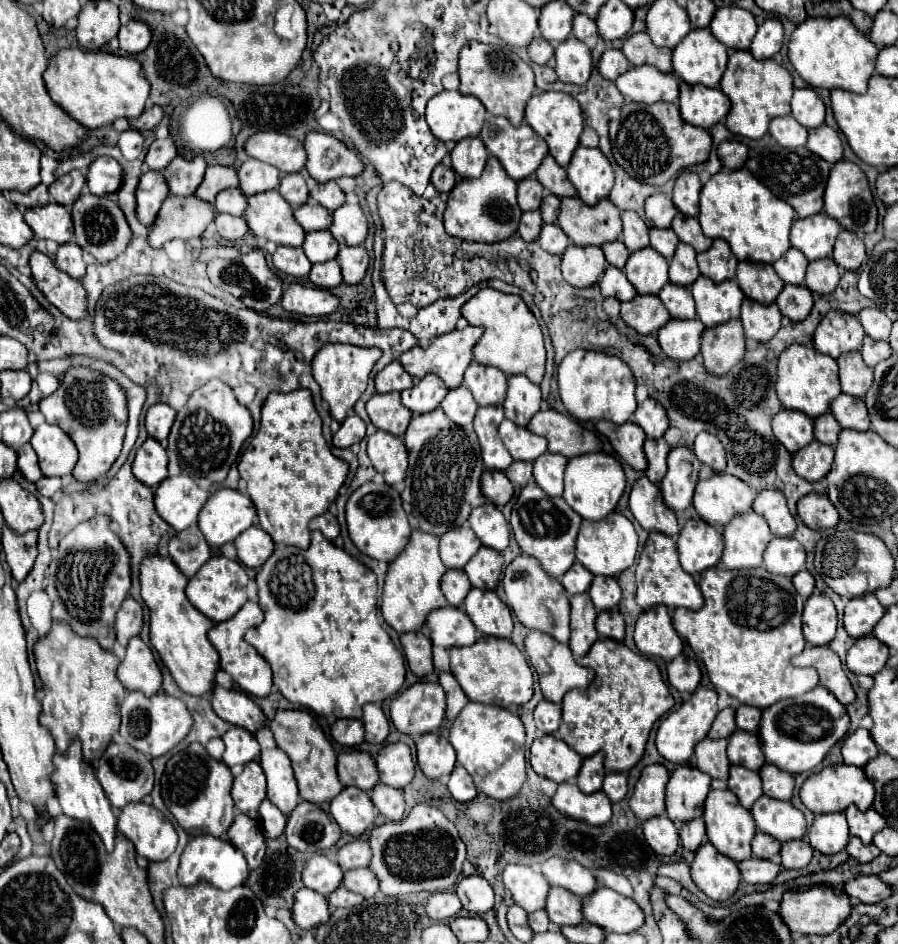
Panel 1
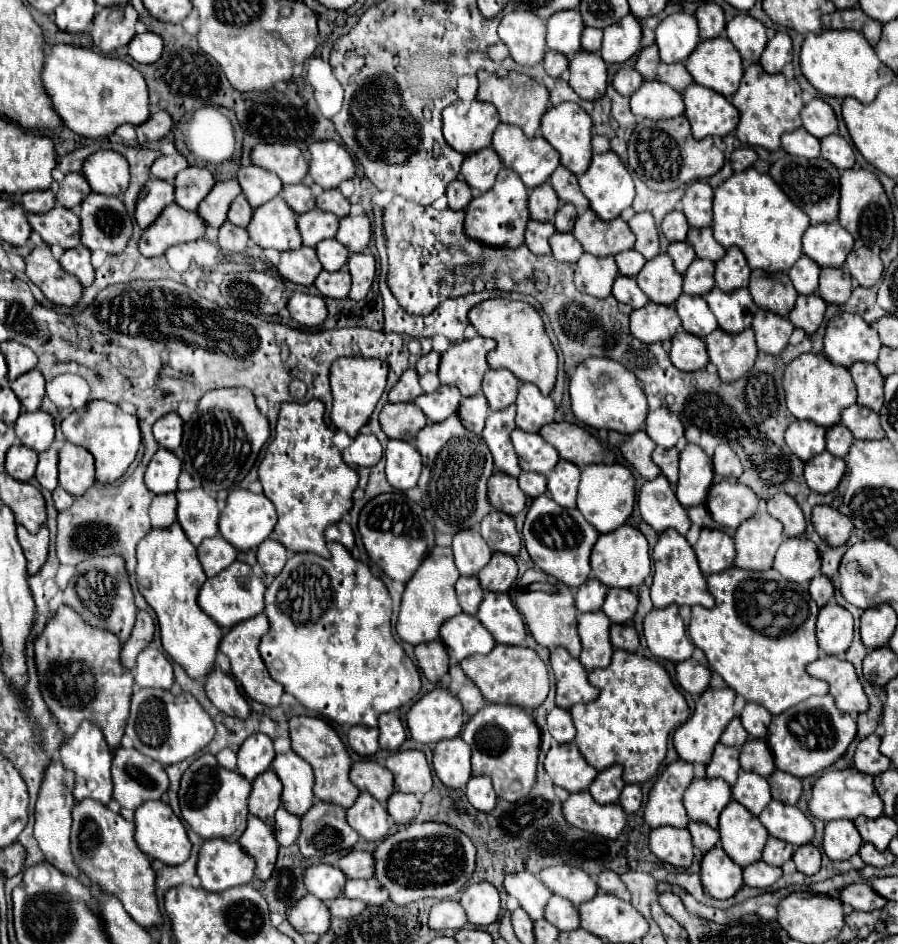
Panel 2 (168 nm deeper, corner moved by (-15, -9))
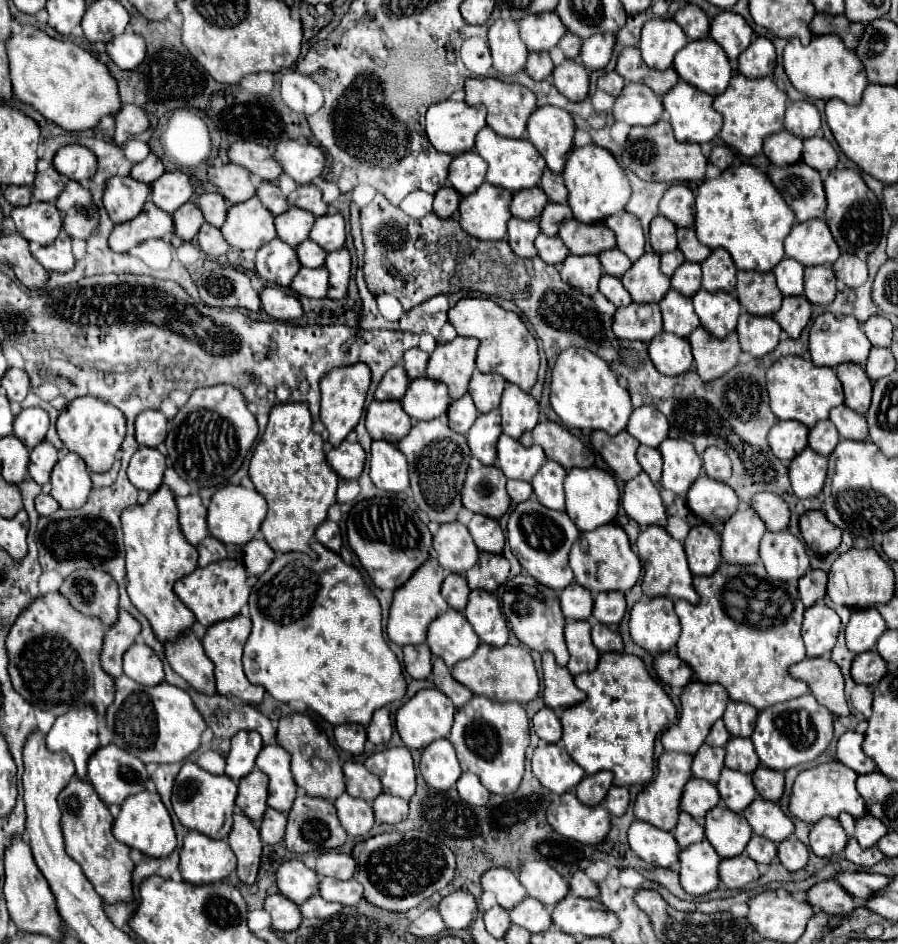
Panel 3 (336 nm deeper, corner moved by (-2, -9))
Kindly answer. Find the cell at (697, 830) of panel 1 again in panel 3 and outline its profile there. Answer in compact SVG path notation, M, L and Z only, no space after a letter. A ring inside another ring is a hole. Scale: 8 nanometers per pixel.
M682 811L680 817L678 817L678 825L674 829L674 837L676 837L678 845L684 849L684 847L688 847L692 843L702 841L704 839L704 829L702 829L702 825L696 823L694 817L690 817L688 813Z

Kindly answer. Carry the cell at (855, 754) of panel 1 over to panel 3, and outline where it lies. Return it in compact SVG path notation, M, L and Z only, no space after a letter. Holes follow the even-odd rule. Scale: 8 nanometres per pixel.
M848 731L836 743L836 757L838 757L838 761L842 761L850 769L854 769L858 775L866 775L866 773L876 769L874 761L864 755L862 741L864 741L864 735L860 735L856 731Z

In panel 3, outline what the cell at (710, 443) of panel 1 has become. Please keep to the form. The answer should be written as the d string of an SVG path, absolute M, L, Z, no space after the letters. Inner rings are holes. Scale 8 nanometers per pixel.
M718 447L706 449L706 453L702 455L702 463L704 463L704 471L710 479L728 481L728 477L730 477L730 459L726 457L726 453L722 453L722 449L718 449Z

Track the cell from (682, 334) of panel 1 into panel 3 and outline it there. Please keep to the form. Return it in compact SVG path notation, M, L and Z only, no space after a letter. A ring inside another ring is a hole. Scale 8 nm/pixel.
M662 331L648 345L648 355L662 375L682 375L692 367L692 349L688 339Z

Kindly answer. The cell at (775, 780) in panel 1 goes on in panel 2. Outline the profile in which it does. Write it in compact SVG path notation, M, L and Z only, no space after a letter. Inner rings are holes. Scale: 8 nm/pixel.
M775 769L769 777L769 785L771 785L771 795L773 799L787 803L787 805L797 805L801 793L803 793L803 785L801 779L791 775L791 773L783 773L779 769Z

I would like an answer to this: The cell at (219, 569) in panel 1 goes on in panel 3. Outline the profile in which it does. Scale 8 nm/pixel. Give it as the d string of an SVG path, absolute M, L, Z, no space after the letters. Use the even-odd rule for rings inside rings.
M224 559L224 561L210 563L206 567L196 567L194 573L178 579L174 583L174 593L194 613L194 617L200 625L210 627L218 621L232 619L246 605L248 595L250 595L250 587L246 585L246 577L248 577L246 569L240 561Z

